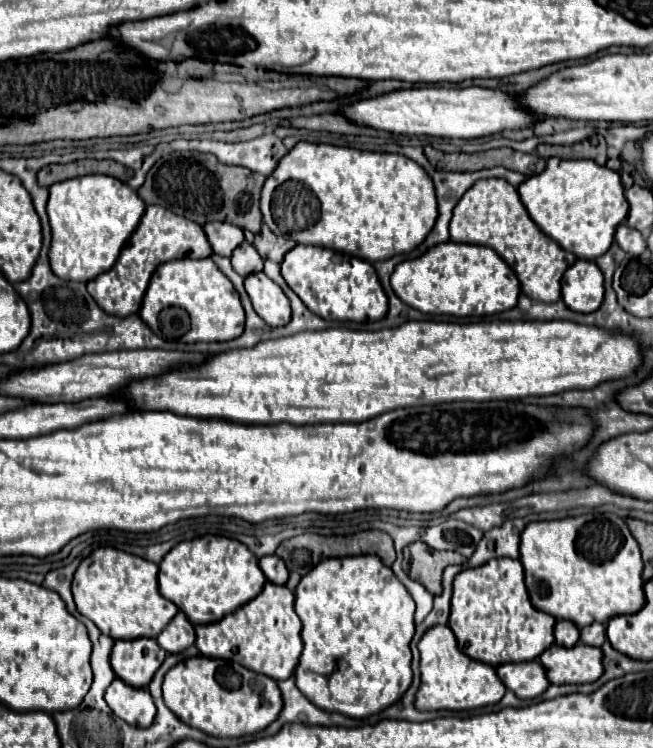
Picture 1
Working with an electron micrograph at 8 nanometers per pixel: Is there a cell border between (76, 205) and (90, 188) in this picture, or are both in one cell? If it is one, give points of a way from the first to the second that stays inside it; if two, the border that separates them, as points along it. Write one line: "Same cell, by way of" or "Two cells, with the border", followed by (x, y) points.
Same cell, by way of (86, 196)

